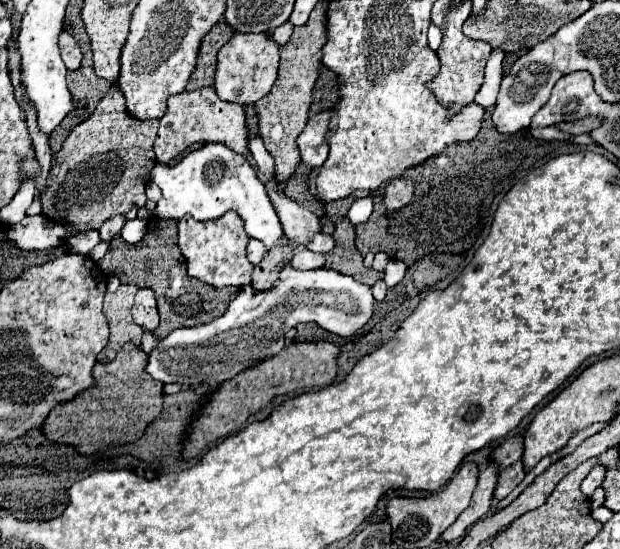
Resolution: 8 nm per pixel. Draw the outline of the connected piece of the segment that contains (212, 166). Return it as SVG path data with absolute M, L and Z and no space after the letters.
M204 144L202 148L186 154L176 166L156 164L152 170L152 182L156 182L162 190L162 198L156 204L158 218L178 220L184 214L190 214L194 220L206 222L224 216L228 210L236 210L244 220L246 234L262 240L266 248L280 244L280 240L286 242L264 182L260 182L260 178L254 174L250 162L224 144Z

